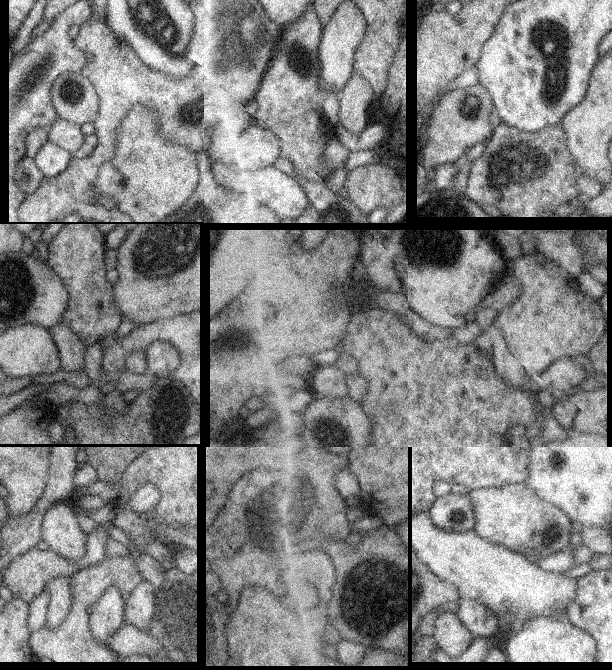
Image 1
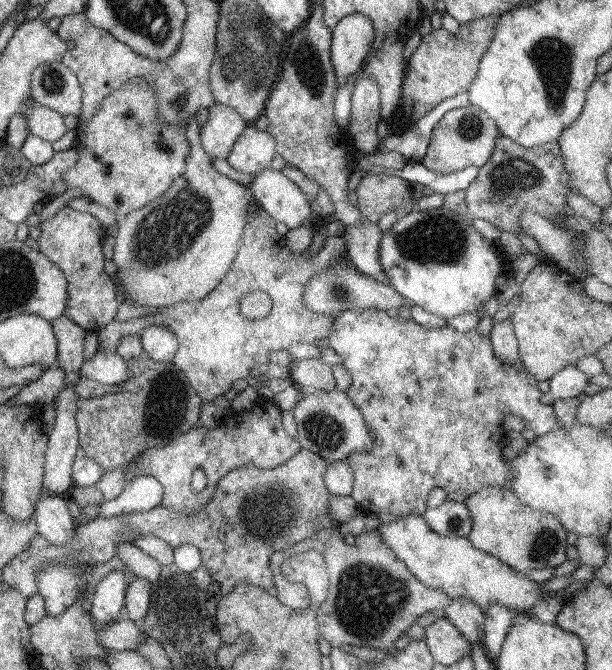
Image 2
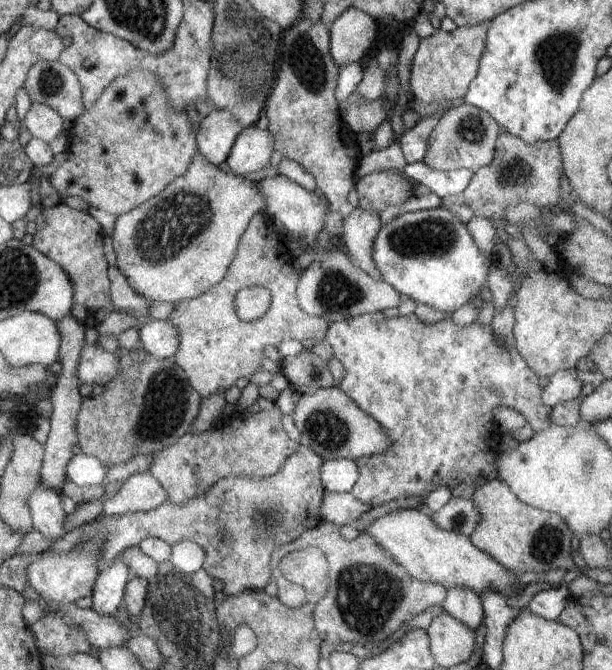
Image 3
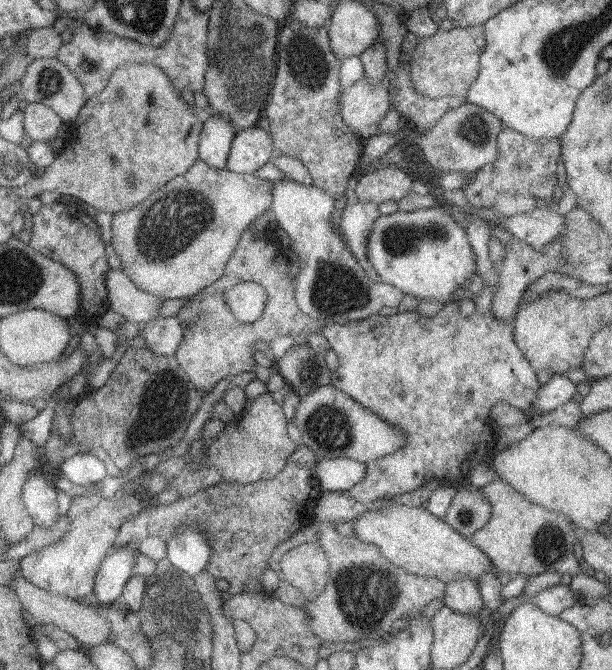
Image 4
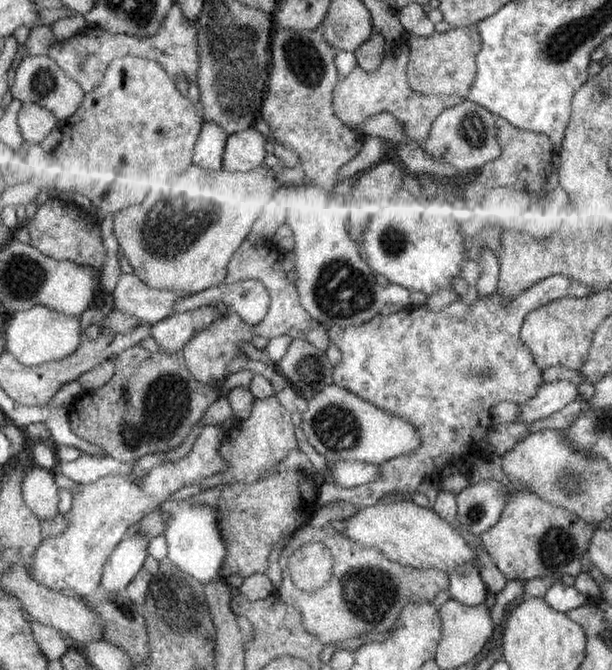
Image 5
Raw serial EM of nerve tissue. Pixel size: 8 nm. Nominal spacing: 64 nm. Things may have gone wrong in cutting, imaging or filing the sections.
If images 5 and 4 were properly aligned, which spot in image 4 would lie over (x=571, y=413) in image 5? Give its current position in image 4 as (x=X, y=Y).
(x=566, y=412)

